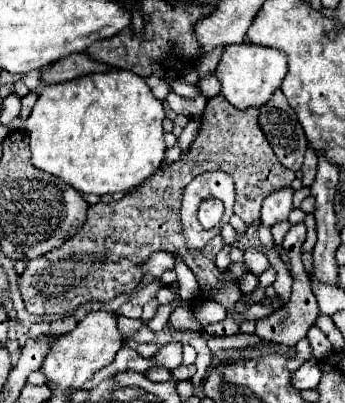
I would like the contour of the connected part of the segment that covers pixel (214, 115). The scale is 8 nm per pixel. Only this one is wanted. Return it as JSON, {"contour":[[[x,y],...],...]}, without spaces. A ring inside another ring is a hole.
{"contour":[[[222,95],[208,99],[200,121],[200,131],[190,145],[190,151],[182,159],[166,165],[164,169],[158,169],[144,183],[128,191],[120,201],[108,205],[90,205],[88,217],[76,235],[72,235],[60,247],[48,251],[46,255],[40,255],[34,261],[26,263],[26,271],[20,275],[18,285],[28,313],[68,315],[86,301],[110,301],[118,293],[132,291],[134,285],[138,285],[140,281],[140,271],[136,269],[136,265],[148,259],[148,255],[158,249],[170,253],[180,251],[180,255],[186,259],[186,265],[196,275],[200,291],[226,309],[232,309],[242,297],[238,284],[226,282],[215,288],[219,279],[224,276],[216,267],[216,255],[224,247],[222,235],[216,235],[202,251],[194,251],[194,255],[190,255],[190,251],[186,251],[182,231],[178,231],[178,207],[186,183],[190,183],[196,175],[212,169],[222,169],[234,177],[234,213],[246,223],[258,221],[262,201],[272,191],[290,187],[296,177],[294,171],[282,167],[282,163],[274,155],[268,139],[258,127],[256,109],[250,107],[240,111],[226,99],[222,99]]]}

